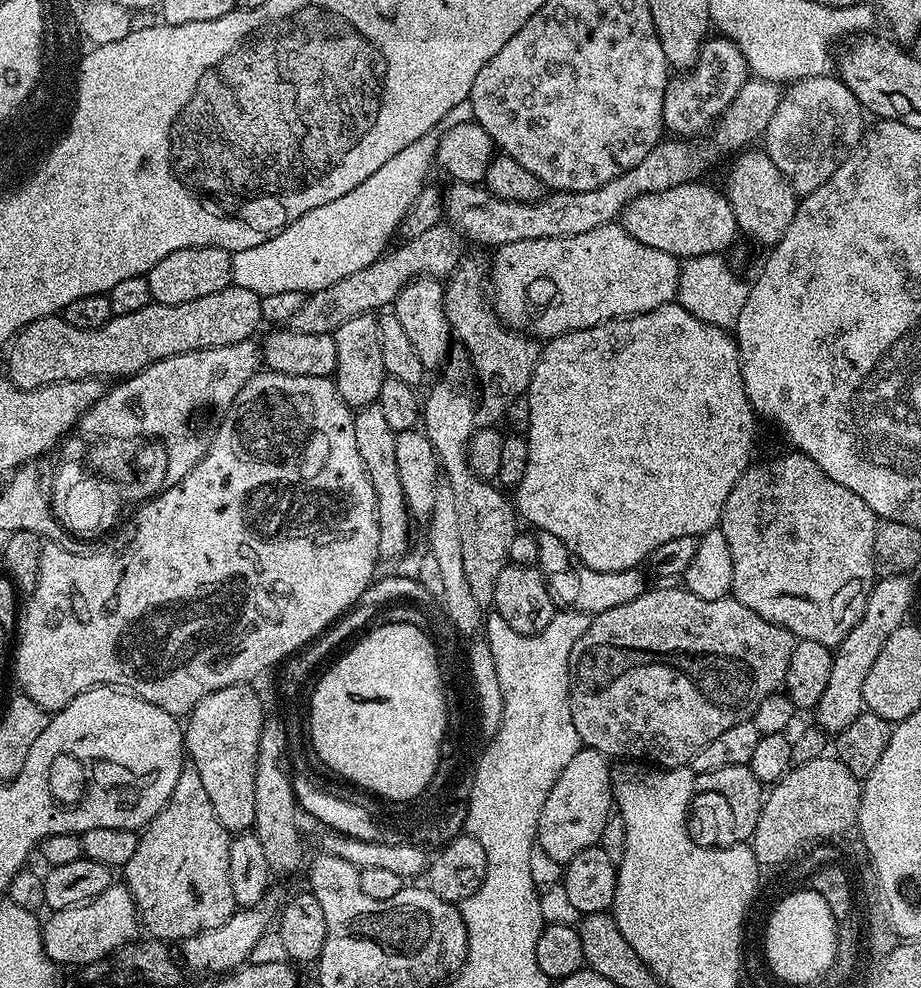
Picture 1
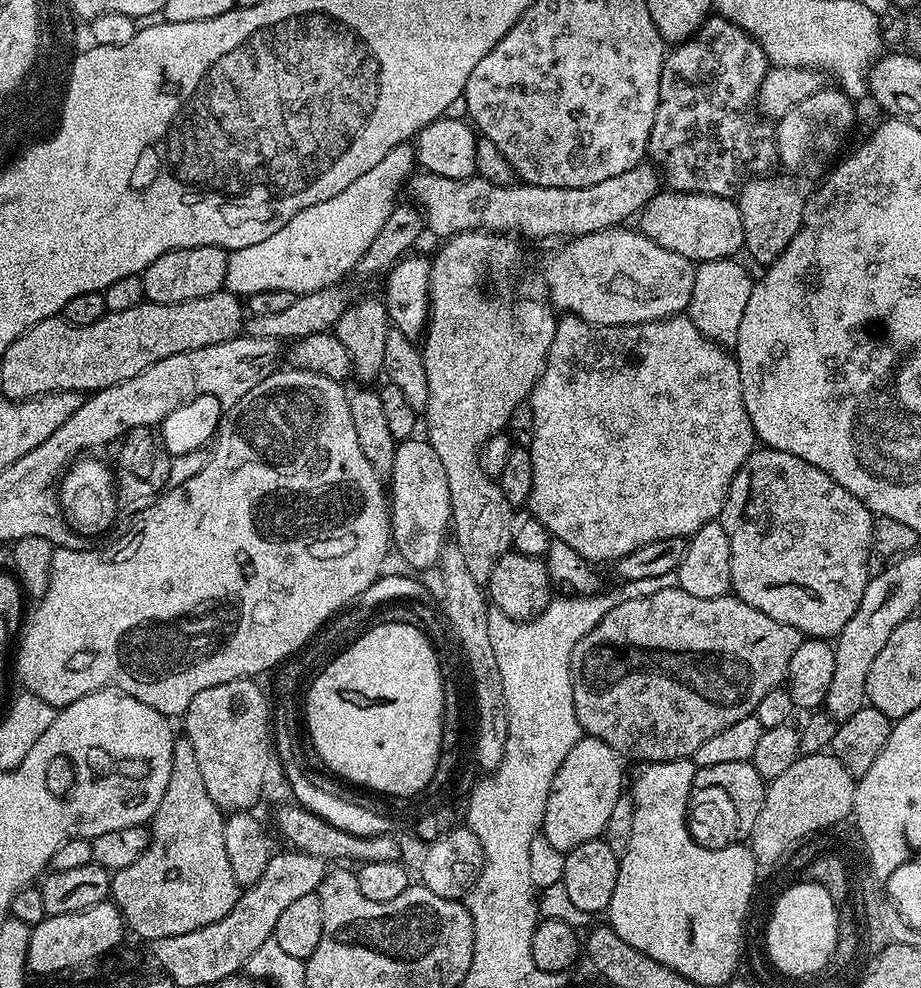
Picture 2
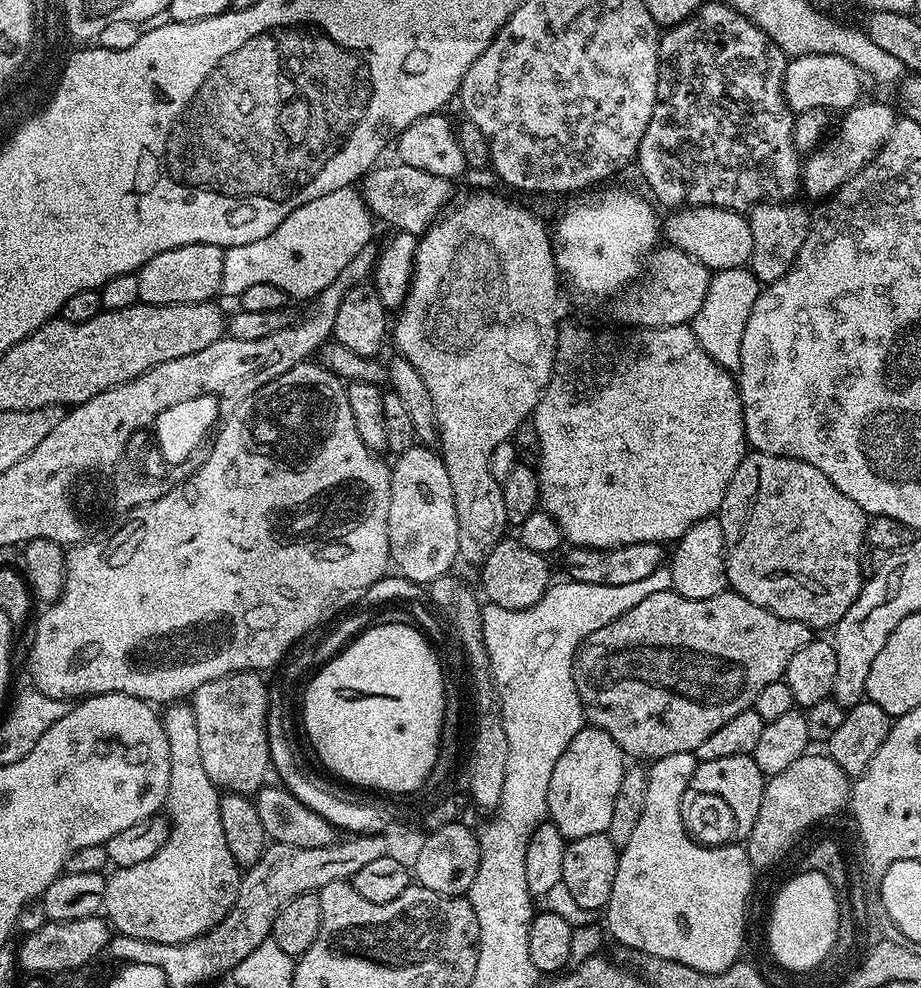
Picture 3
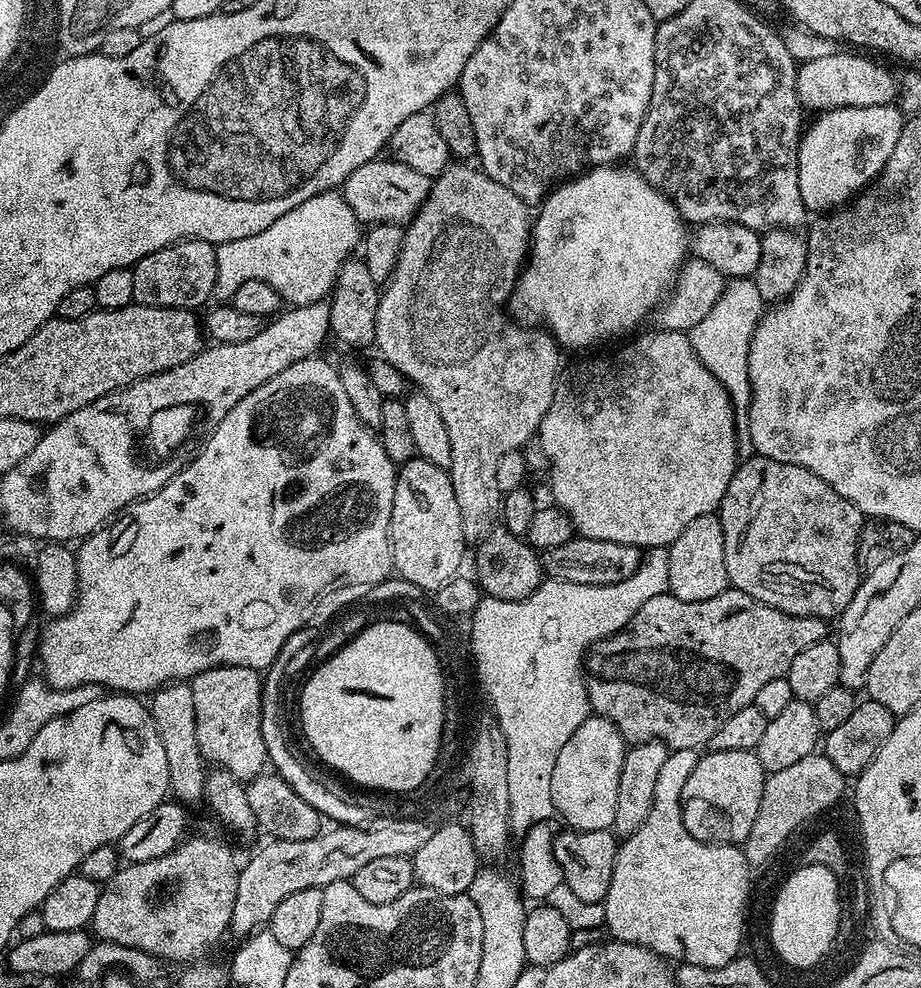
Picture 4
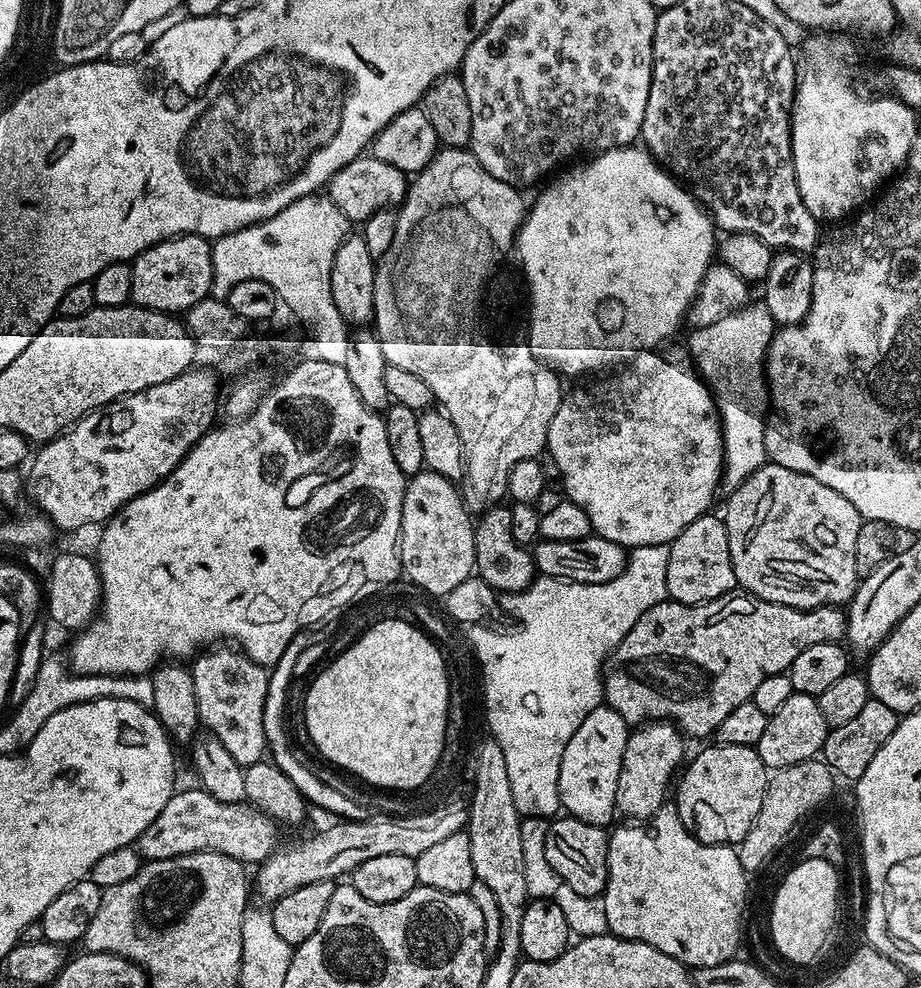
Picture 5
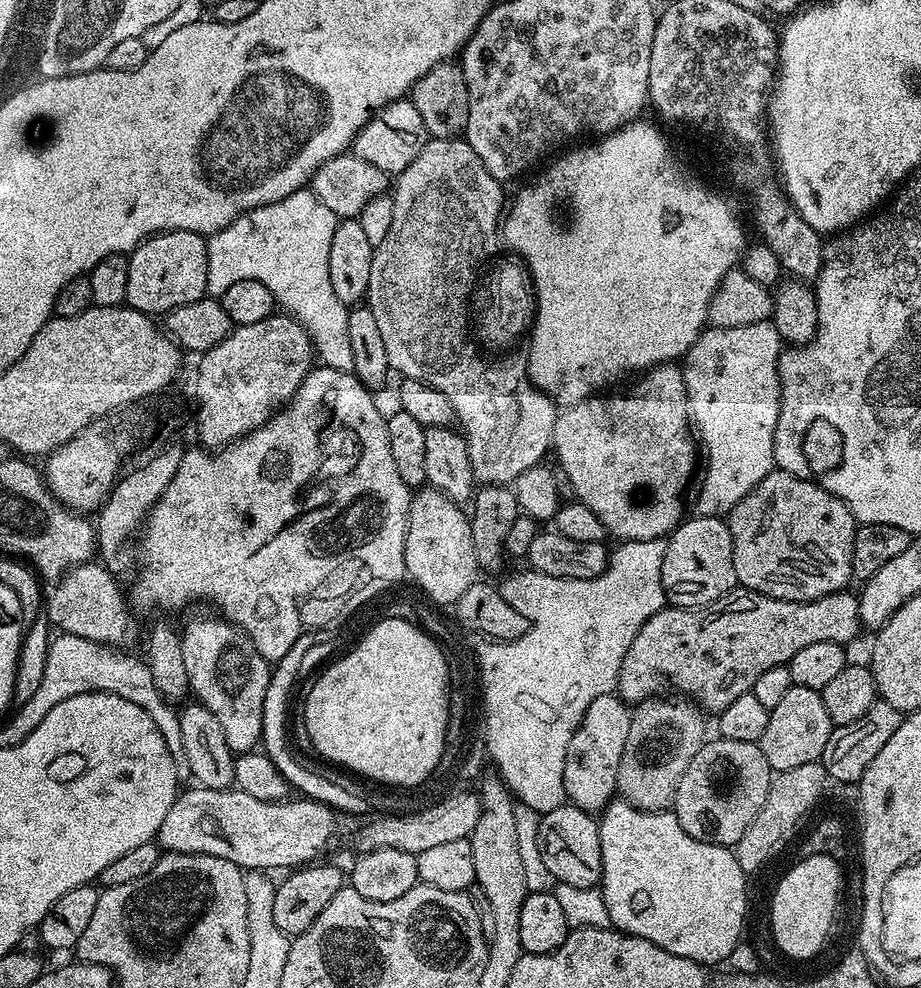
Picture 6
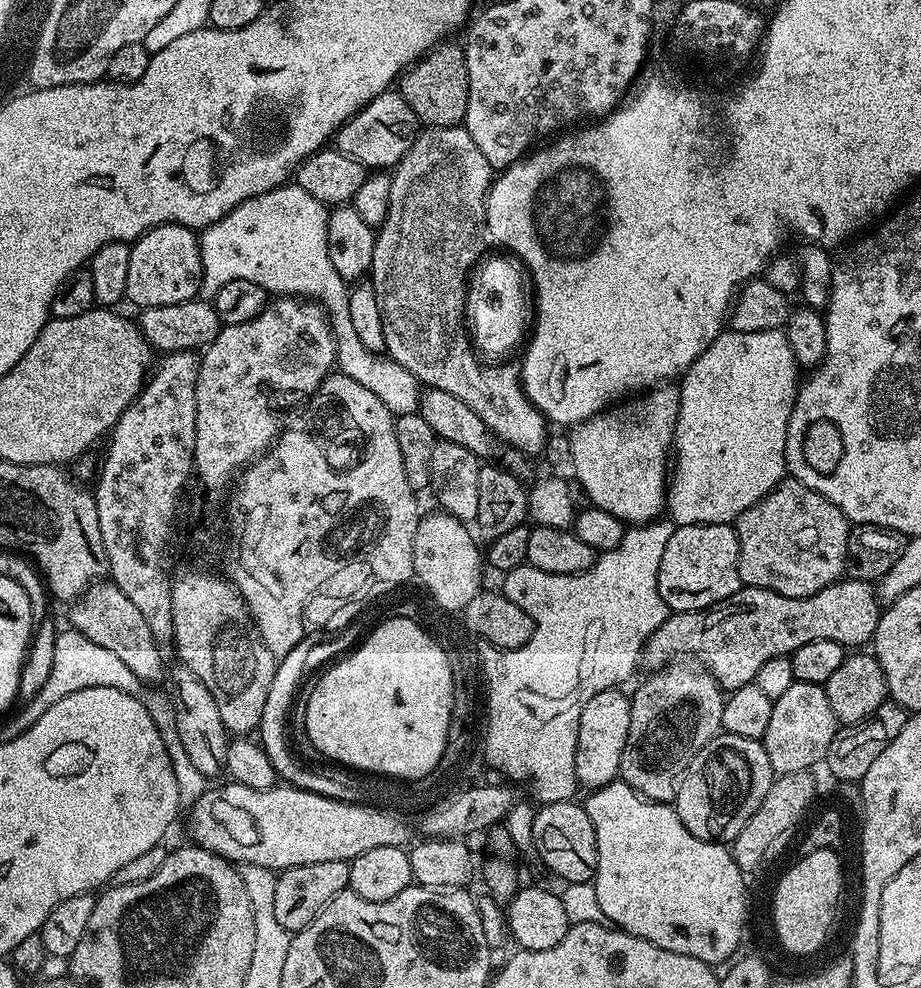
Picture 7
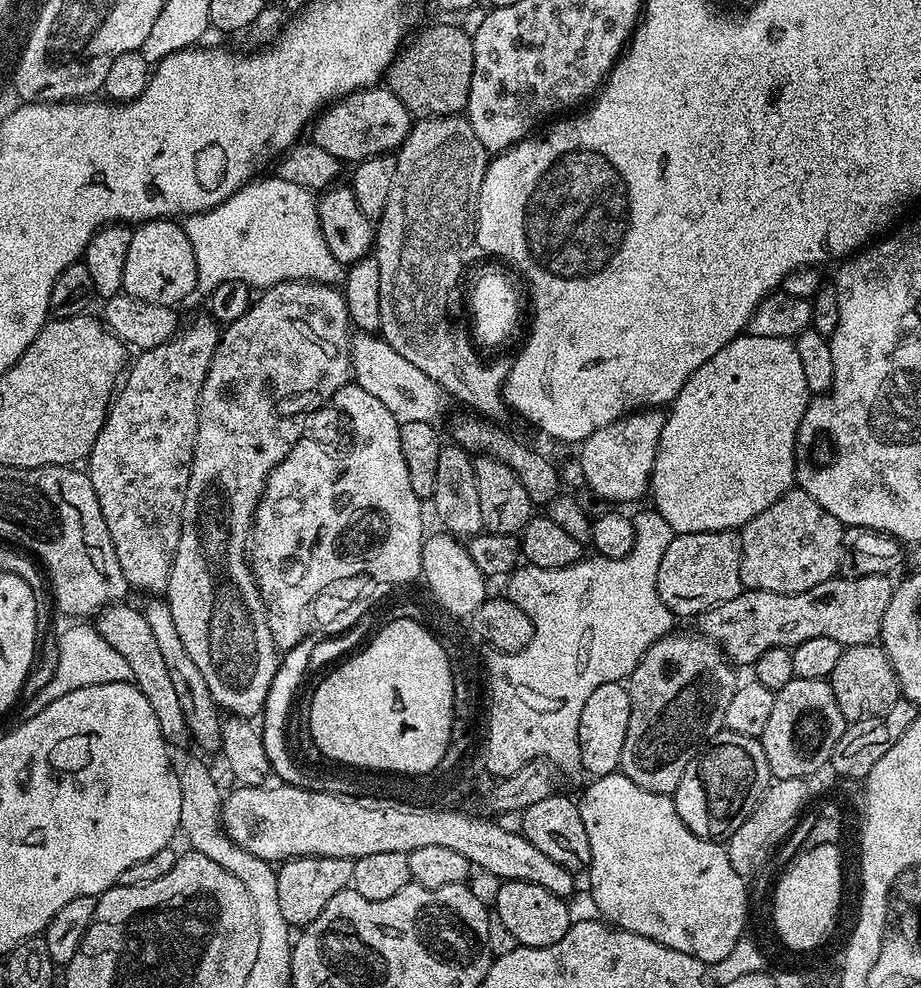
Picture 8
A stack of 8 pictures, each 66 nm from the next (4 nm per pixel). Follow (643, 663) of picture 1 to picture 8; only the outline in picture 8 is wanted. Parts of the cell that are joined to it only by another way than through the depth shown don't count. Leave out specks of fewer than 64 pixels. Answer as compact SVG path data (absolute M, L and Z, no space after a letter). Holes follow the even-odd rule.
M853 576L851 578L833 578L814 586L810 590L802 590L794 594L778 594L777 592L739 592L730 602L722 602L710 610L701 612L698 617L699 635L706 636L715 642L732 661L733 665L755 665L756 659L766 650L775 648L796 648L809 638L834 638L834 642L842 645L870 644L880 639L882 618L886 618L886 606L890 606L893 581L888 576Z

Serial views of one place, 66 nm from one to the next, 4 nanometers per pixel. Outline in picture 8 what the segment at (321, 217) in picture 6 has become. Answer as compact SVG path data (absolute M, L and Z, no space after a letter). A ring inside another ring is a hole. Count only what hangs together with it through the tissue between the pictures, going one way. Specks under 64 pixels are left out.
M269 175L269 180L249 180L234 195L226 198L217 208L208 212L193 212L183 221L182 227L190 246L194 246L194 258L198 262L197 289L207 294L227 280L246 282L254 290L272 288L287 280L310 280L313 284L339 285L346 271L339 264L322 238L322 226L316 209L318 200L308 189L279 176ZM356 334L352 338L352 370L351 375L362 390L368 391L394 418L401 424L406 422L426 422L427 424L439 421L444 412L446 393L443 388L434 382L434 378L422 374L414 362L402 358L394 346L387 344L382 338L365 338Z

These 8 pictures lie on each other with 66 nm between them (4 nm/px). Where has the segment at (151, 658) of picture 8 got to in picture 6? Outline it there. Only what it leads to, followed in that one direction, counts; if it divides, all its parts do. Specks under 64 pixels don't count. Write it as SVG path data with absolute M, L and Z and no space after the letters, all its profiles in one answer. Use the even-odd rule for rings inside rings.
M100 562L78 564L65 572L51 585L52 593L46 596L46 616L57 624L57 629L66 634L78 634L95 644L109 646L128 646L136 640L136 624L128 609L126 592L120 589L117 577Z

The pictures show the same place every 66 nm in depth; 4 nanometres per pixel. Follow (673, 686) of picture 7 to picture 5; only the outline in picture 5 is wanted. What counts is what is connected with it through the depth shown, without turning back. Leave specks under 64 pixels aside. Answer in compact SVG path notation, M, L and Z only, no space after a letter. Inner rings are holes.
M667 720L645 722L629 735L626 754L622 754L622 770L618 774L616 811L621 817L624 815L629 821L644 822L665 807L667 800L664 799L667 796L669 799L674 777L685 759L684 743L686 740L680 729Z

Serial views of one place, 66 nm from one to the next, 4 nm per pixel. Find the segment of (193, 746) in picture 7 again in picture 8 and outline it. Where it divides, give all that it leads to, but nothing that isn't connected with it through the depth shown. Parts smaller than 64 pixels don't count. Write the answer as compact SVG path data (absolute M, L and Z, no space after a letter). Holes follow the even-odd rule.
M148 598L142 604L142 611L146 622L150 626L150 634L154 634L154 642L158 645L158 651L162 659L166 661L166 670L170 673L170 679L174 682L174 690L178 694L178 703L182 706L182 714L186 718L189 737L200 748L220 747L220 722L222 719L221 709L216 699L210 694L210 686L206 686L206 677L198 665L190 659L190 653L186 645L182 643L182 637L178 635L178 626L174 623L174 614L170 614L170 606L167 599Z

